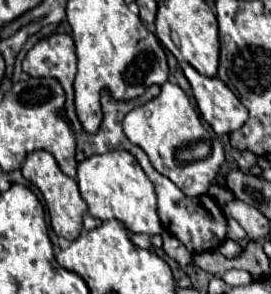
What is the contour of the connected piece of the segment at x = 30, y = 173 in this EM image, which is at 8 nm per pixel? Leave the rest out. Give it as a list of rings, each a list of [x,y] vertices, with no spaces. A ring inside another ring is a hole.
[[[35,150],[31,152],[27,158],[25,158],[25,164],[23,164],[23,176],[33,182],[41,194],[45,196],[45,202],[47,202],[47,208],[49,208],[49,216],[51,216],[51,226],[55,230],[57,236],[63,236],[67,240],[75,240],[81,230],[83,230],[83,214],[87,210],[87,204],[85,200],[81,198],[79,194],[79,188],[77,188],[77,182],[73,178],[69,178],[67,174],[63,174],[55,162],[55,158],[45,152],[45,150]]]

